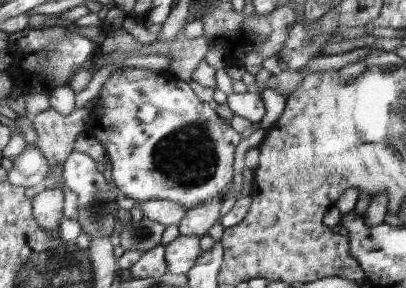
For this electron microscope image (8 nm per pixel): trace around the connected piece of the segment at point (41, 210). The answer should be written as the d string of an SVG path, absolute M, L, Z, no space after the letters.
M38 188L37 195L31 200L31 208L39 224L58 236L58 226L66 205L66 192L61 189Z

